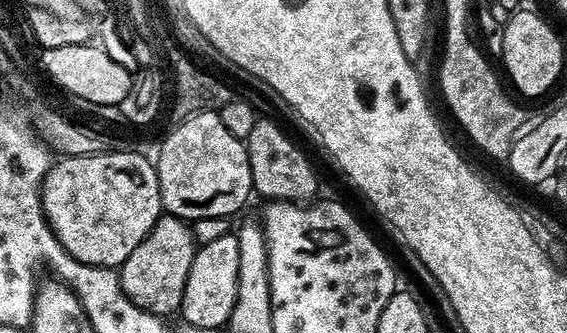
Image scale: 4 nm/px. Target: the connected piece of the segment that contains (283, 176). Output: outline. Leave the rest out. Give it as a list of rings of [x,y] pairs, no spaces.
[[[256,120],[253,131],[245,138],[249,155],[251,188],[267,201],[307,203],[316,196],[321,178],[315,174],[311,161],[271,121]]]

